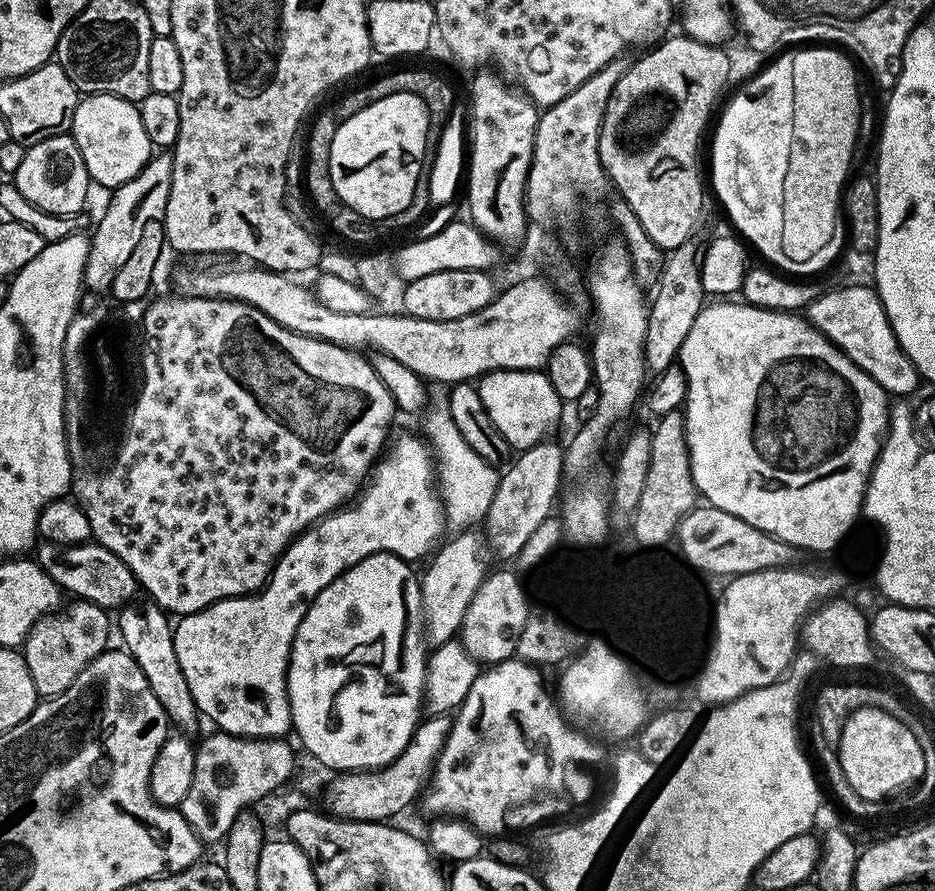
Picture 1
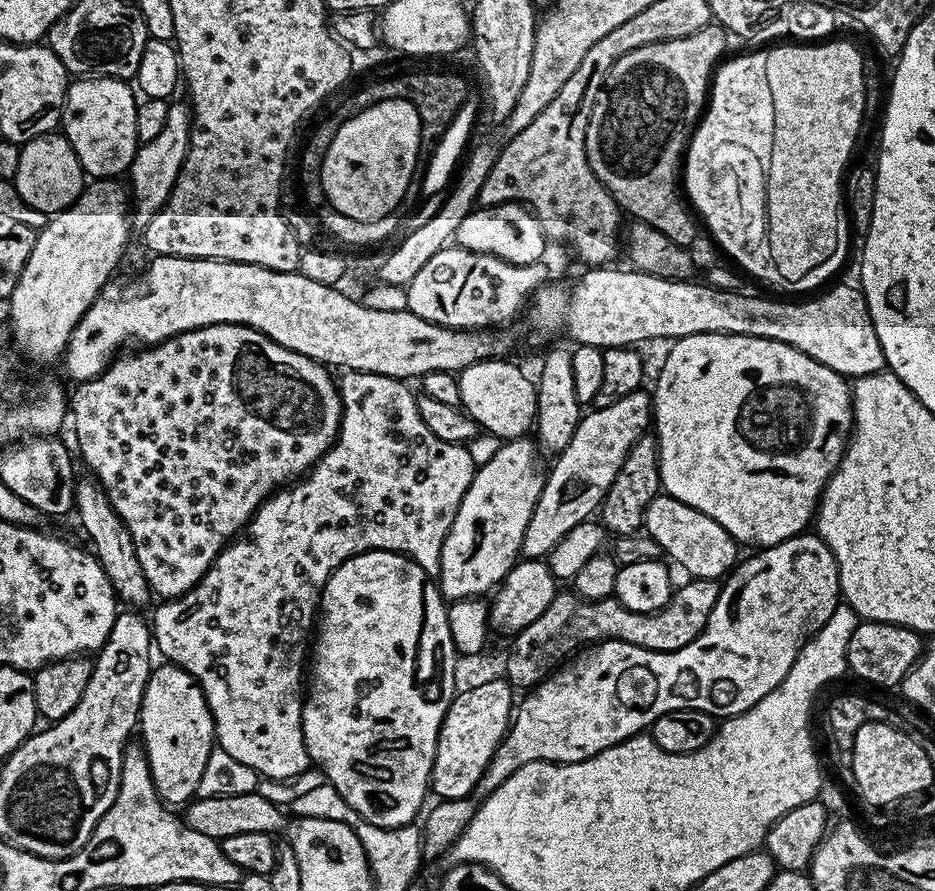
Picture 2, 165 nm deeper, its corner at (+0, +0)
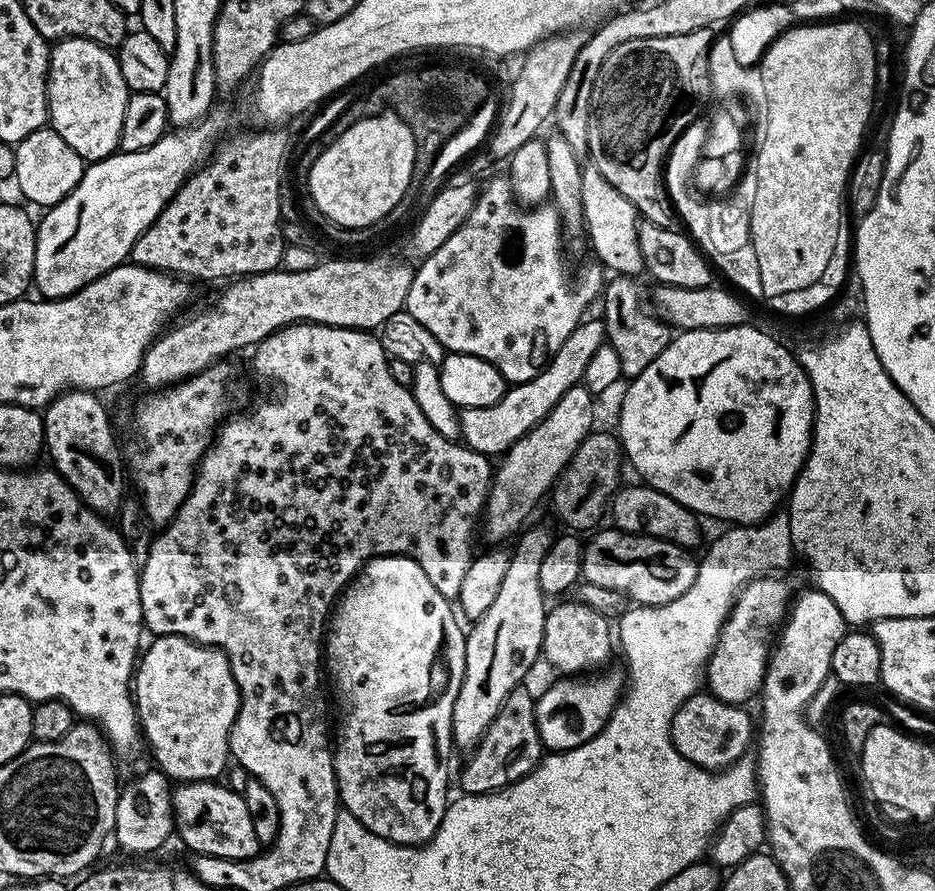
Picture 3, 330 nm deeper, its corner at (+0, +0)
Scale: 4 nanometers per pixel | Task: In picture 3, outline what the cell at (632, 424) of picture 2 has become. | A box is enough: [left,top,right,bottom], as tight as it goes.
[452,528,554,751]

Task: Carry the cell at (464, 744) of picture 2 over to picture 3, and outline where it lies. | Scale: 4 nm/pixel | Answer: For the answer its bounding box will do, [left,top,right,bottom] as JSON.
[460,686,546,793]

